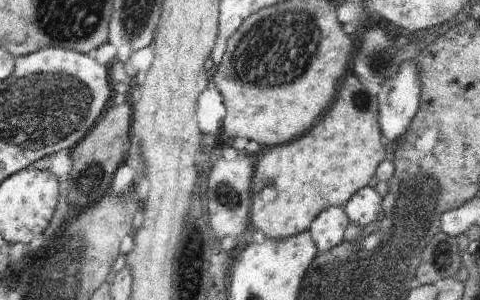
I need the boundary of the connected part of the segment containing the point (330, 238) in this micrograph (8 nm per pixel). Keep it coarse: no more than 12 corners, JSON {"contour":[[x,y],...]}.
{"contour":[[341,207],[326,208],[310,224],[320,251],[341,244],[349,217]]}

